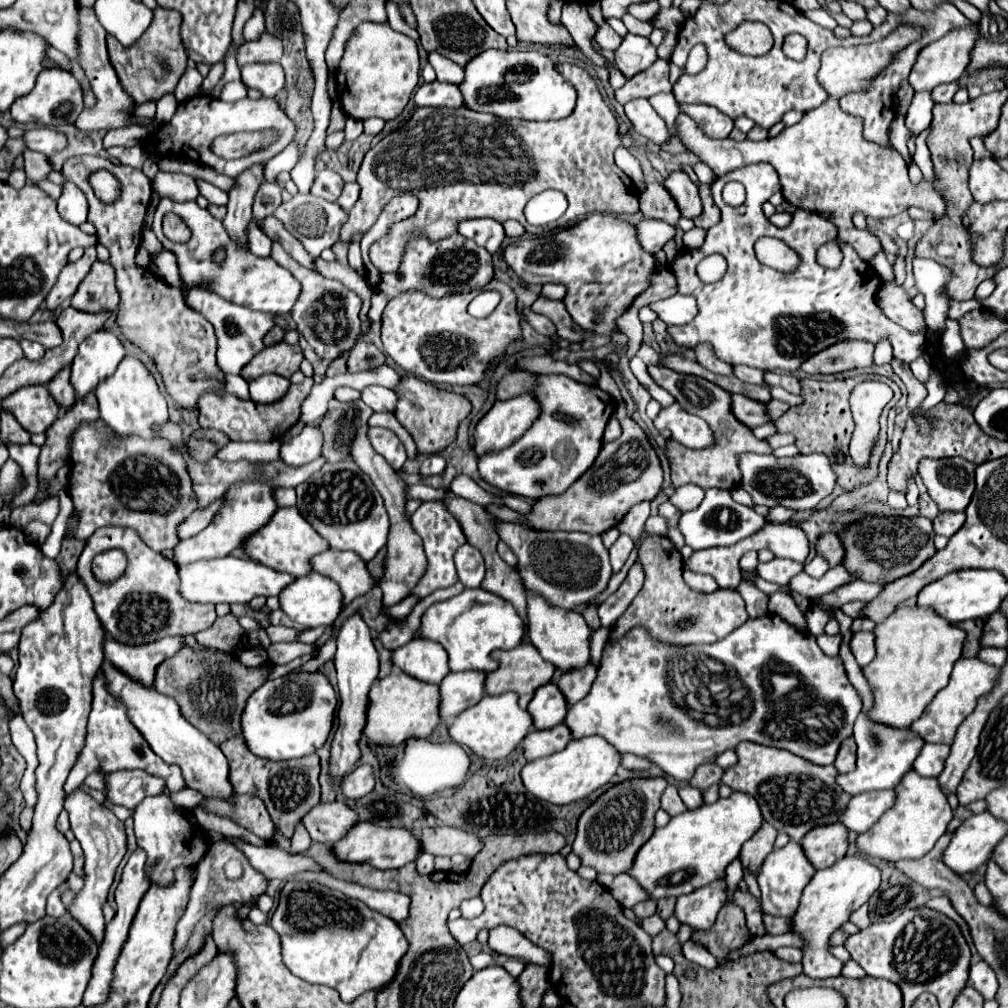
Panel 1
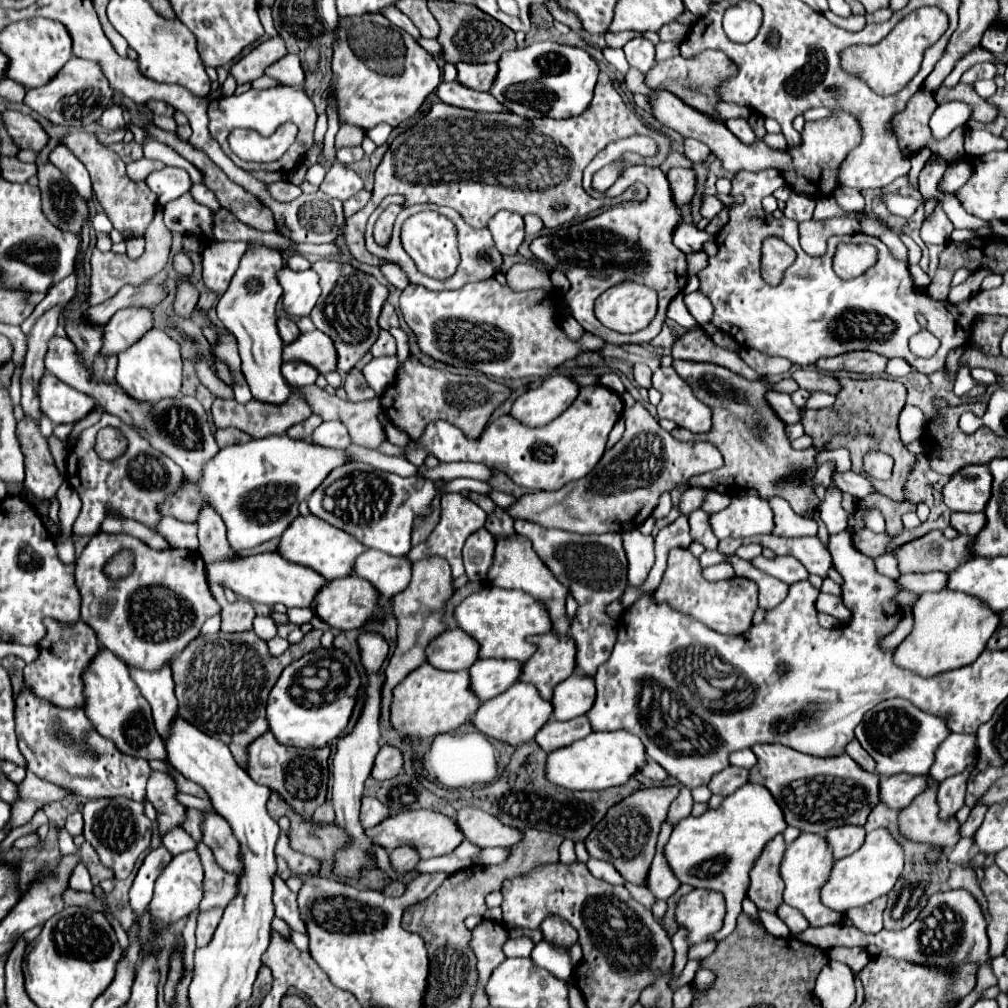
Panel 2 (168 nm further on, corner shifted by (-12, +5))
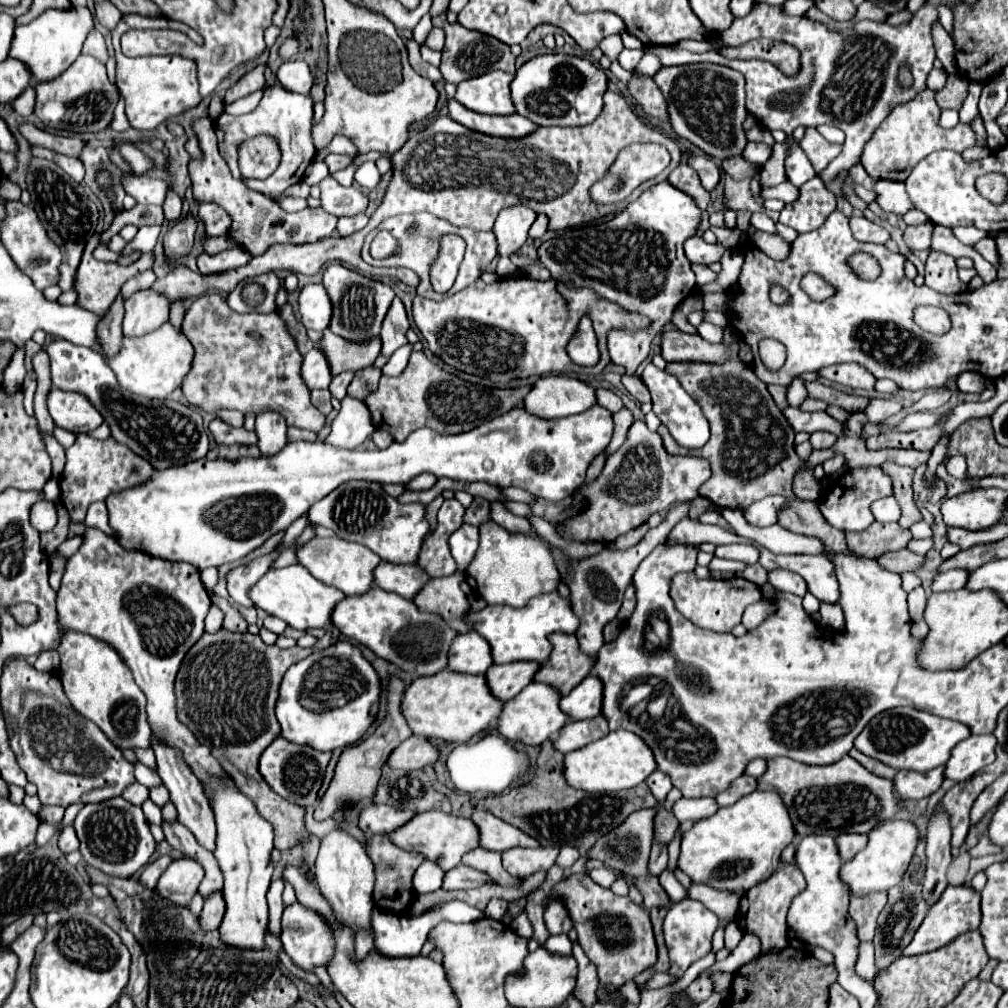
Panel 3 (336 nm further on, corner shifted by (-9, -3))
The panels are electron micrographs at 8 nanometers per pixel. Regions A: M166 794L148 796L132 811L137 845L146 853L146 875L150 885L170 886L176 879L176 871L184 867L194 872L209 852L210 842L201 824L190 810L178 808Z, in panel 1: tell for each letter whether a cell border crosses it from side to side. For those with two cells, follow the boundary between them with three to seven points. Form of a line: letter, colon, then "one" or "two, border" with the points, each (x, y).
A: one

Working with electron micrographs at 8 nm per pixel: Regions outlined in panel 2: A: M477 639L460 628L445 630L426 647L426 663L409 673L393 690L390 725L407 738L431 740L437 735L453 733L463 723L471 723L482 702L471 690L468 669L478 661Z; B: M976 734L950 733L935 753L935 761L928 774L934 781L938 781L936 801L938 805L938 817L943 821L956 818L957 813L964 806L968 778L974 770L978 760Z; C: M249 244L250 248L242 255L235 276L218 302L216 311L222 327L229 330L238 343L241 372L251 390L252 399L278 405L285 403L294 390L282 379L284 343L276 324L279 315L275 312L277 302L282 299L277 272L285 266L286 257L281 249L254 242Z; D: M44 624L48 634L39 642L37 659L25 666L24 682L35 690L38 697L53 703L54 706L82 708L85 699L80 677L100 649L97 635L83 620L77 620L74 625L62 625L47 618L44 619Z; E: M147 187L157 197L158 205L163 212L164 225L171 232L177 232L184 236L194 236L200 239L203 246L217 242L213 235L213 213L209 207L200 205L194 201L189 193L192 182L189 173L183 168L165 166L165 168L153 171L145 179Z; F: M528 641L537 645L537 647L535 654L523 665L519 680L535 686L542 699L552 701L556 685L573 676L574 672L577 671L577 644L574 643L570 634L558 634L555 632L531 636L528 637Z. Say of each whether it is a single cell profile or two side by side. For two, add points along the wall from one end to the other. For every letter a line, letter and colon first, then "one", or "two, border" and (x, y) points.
A: two, border (426, 662), (442, 670), (467, 670)
B: two, border (973, 766), (968, 766), (961, 772), (939, 782)
C: one
D: one
E: two, border (188, 192), (168, 200), (160, 207)
F: one

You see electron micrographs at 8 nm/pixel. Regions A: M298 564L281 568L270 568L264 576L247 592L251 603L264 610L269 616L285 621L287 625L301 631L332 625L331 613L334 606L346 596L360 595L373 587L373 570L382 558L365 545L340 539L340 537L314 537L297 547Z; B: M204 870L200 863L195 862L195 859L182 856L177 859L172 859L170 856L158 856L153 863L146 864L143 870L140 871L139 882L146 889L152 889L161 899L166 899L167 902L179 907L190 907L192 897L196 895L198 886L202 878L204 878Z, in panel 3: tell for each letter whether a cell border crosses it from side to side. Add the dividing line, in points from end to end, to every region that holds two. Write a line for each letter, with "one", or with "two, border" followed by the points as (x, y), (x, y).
A: two, border (298, 564), (301, 564), (315, 578), (338, 588), (346, 595)
B: two, border (173, 859), (159, 875), (153, 889)

